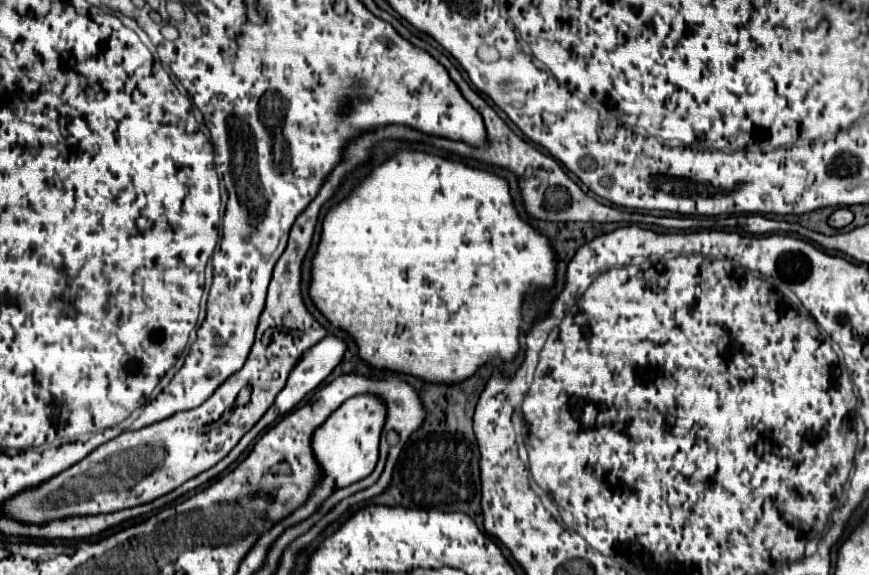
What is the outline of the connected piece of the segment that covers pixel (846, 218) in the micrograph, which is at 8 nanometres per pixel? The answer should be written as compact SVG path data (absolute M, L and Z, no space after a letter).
M837 209L829 215L827 223L829 227L835 227L835 229L841 229L841 227L847 227L849 223L853 221L853 213L849 209Z

